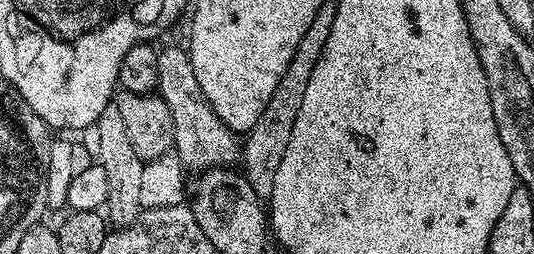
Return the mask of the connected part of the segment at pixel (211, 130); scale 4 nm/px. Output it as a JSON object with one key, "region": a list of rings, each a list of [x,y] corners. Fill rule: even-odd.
{"region":[[[178,46],[161,47],[158,50],[158,85],[157,93],[167,102],[175,125],[173,149],[176,151],[183,167],[195,166],[195,171],[204,171],[212,166],[229,167],[240,158],[240,142],[234,131],[229,130],[219,120],[216,112],[206,102],[192,72],[192,60],[185,49]],[[234,162],[234,163],[230,163]]]}

